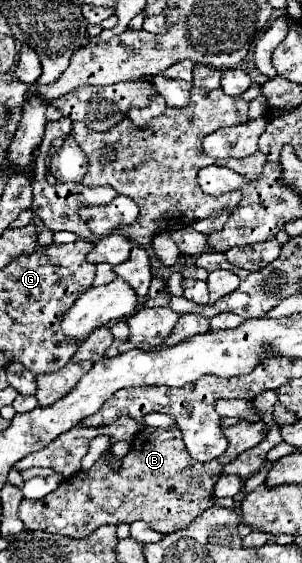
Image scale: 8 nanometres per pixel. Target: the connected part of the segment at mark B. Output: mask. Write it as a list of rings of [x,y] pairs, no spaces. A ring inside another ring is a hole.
[[[245,420],[222,428],[228,438],[228,450],[222,458],[212,462],[194,460],[184,442],[178,426],[174,428],[142,428],[130,444],[128,456],[122,460],[120,472],[108,468],[107,452],[86,472],[76,472],[64,480],[54,492],[40,500],[22,500],[20,520],[26,530],[44,530],[70,538],[84,538],[88,532],[102,524],[130,524],[144,520],[152,530],[172,534],[188,528],[206,508],[214,506],[214,486],[222,474],[222,466],[232,462],[244,450],[250,450],[264,438],[264,423]]]

